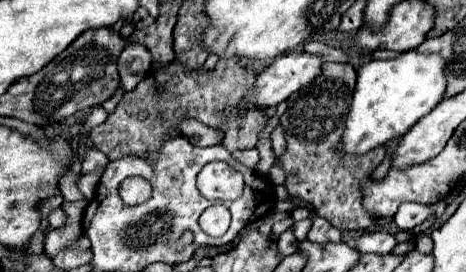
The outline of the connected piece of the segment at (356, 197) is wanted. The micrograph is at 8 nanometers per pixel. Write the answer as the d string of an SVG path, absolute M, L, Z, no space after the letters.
M325 63L321 67L321 75L287 99L287 111L279 117L287 141L287 147L279 157L279 165L287 177L285 189L289 197L287 201L277 201L277 211L291 213L297 207L293 201L297 197L303 203L313 205L317 215L327 219L333 227L365 229L377 225L377 217L373 213L365 213L365 207L361 205L359 187L361 181L365 181L365 177L385 159L385 147L377 147L365 155L341 155L335 151L345 129L355 79L357 73L353 65Z

